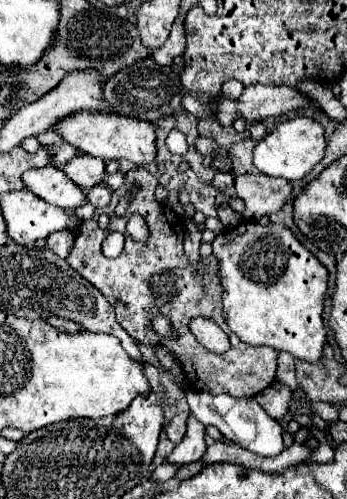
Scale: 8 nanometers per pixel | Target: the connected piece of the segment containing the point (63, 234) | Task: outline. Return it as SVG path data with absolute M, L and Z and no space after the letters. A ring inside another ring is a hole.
M61 230L61 232L53 232L53 234L47 238L47 248L51 248L57 256L67 258L73 242L75 242L73 232L71 232L71 230Z

